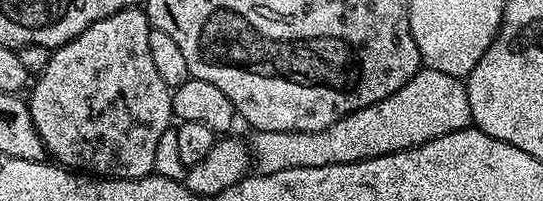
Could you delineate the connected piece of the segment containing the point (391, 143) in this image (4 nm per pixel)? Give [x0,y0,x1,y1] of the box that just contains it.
[249,67,471,173]

